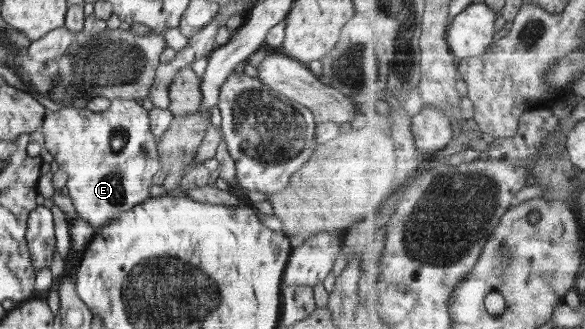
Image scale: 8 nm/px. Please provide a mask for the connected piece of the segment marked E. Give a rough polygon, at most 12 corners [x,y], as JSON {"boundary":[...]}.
{"boundary":[[148,110],[47,111],[44,148],[96,230],[150,198]]}

